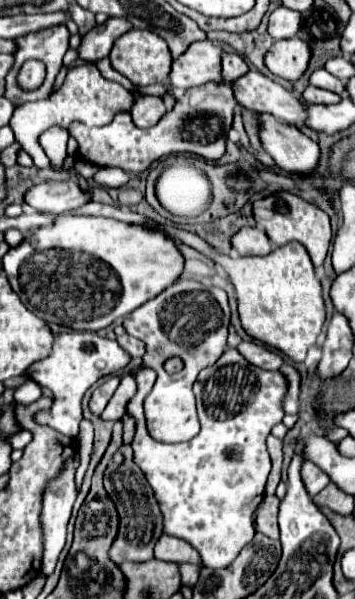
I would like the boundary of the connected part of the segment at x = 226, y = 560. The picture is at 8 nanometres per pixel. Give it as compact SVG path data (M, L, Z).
M228 348L216 364L204 368L194 382L194 396L200 418L200 434L190 442L180 444L164 444L156 442L146 430L144 418L144 398L150 394L156 372L154 370L138 370L136 372L138 394L128 404L128 414L136 418L136 436L132 442L134 462L146 474L148 484L152 486L162 514L164 514L164 534L176 534L182 540L190 542L202 556L202 562L213 570L230 566L240 550L252 542L254 538L254 510L264 498L266 478L270 474L270 456L266 450L266 438L272 426L280 424L284 418L282 402L288 392L288 382L282 372L268 372L252 366L236 348Z

